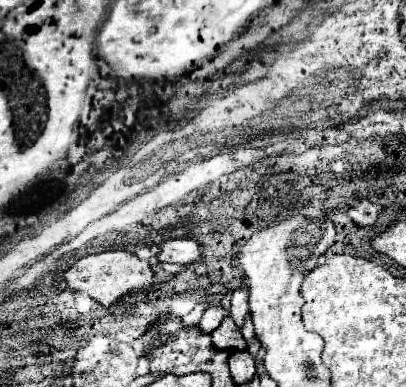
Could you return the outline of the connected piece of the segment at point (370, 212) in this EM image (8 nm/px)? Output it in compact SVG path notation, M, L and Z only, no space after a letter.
M360 200L356 206L348 208L348 216L358 224L358 226L372 226L378 218L378 208L370 200Z

